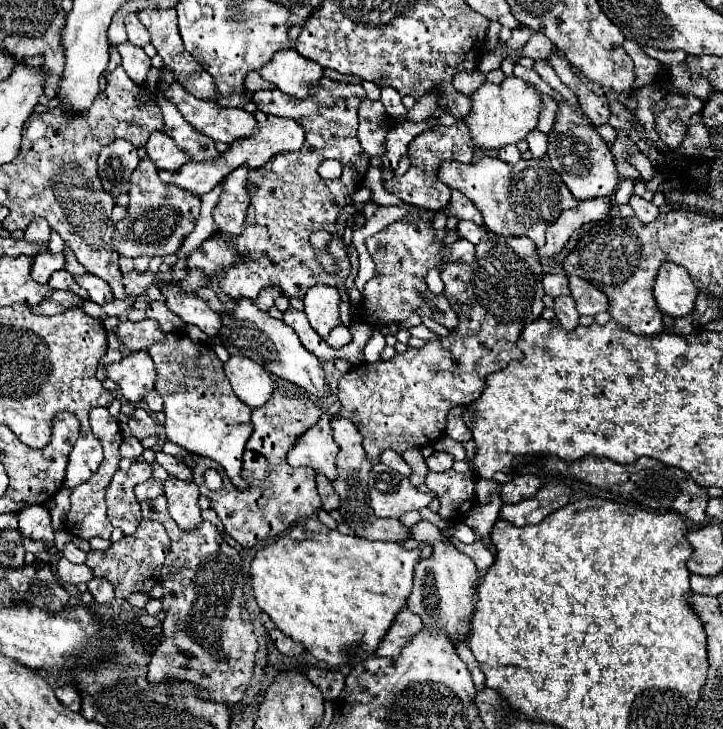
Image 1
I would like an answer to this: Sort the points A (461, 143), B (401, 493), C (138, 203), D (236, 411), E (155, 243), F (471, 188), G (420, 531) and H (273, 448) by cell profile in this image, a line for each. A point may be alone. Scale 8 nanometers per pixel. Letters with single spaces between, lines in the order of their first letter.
A
B
C E
D
F
G
H

